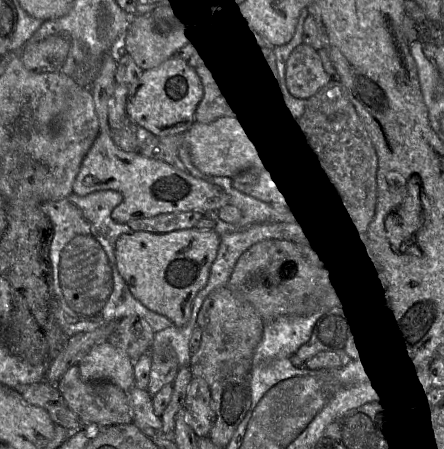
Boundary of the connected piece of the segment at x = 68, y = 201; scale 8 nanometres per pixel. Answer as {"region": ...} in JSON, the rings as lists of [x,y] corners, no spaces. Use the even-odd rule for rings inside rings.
{"region":[[[99,190],[85,196],[75,193],[66,198],[41,203],[42,211],[53,224],[54,236],[50,247],[50,261],[53,272],[54,318],[67,337],[79,332],[88,332],[109,322],[119,322],[127,316],[144,319],[156,333],[171,325],[165,316],[155,313],[141,304],[130,292],[121,277],[115,258],[115,244],[122,234],[131,234],[133,230],[126,223],[113,220],[113,209],[121,203],[123,196],[116,190]]]}

